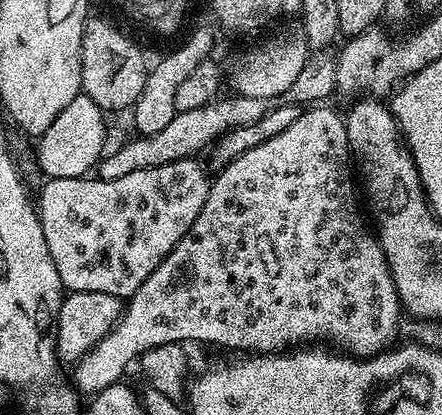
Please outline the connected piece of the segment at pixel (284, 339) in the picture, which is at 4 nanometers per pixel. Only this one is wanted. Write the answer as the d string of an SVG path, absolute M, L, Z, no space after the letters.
M327 104L312 105L300 112L297 120L293 120L293 124L285 128L285 132L265 140L265 144L257 144L257 148L249 148L216 174L219 175L214 175L209 188L209 196L205 200L205 208L201 208L197 220L193 220L193 228L189 228L189 232L185 232L185 236L169 252L169 256L161 260L161 264L149 276L149 280L145 280L145 284L141 284L141 288L137 288L137 292L133 292L131 297L126 299L123 312L119 315L119 320L113 329L87 355L74 363L75 382L73 381L73 386L80 395L99 394L124 377L123 369L131 361L134 363L147 350L161 345L171 345L174 342L182 344L208 342L211 346L224 346L227 350L235 350L231 352L254 352L256 354L287 352L292 348L302 347L304 344L340 342L343 345L340 347L346 353L357 358L372 358L375 354L383 353L396 341L394 338L399 334L399 314L401 315L399 293L395 287L389 264L385 260L385 252L365 217L364 207L363 210L359 207L359 194L355 191L357 170L353 165L347 123L342 113L338 114L337 111L330 110Z

